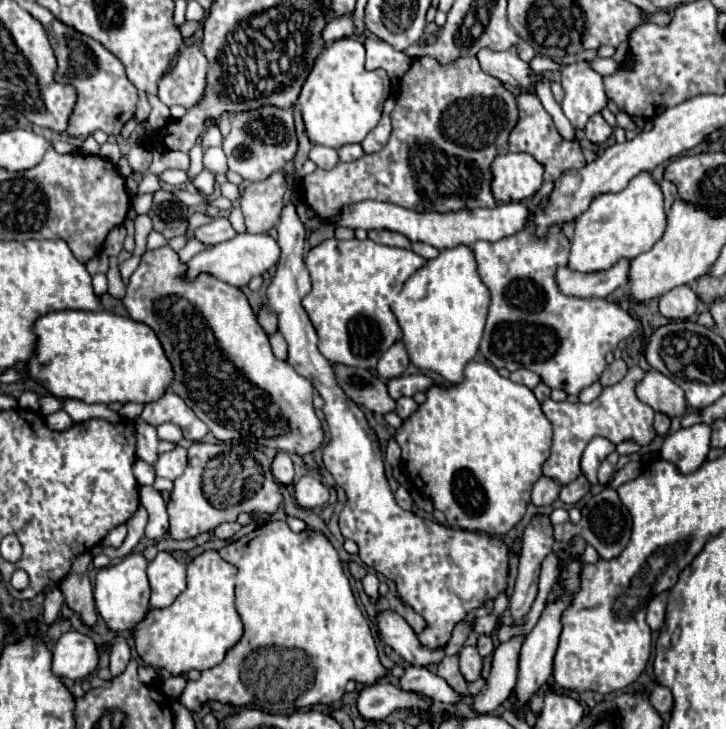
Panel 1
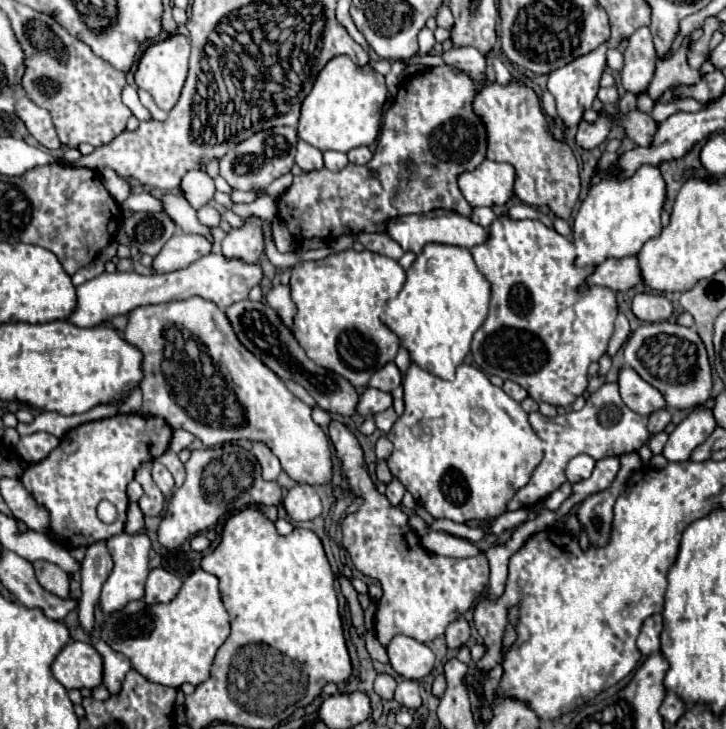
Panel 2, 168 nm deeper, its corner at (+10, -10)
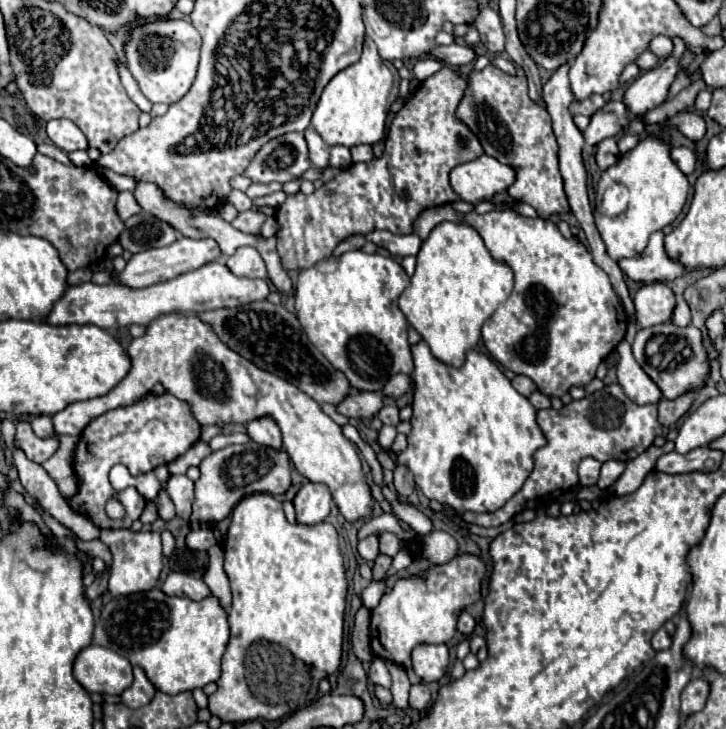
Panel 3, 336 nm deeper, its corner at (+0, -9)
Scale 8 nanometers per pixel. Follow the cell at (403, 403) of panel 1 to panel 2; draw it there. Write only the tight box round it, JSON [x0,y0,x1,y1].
[374,408,398,432]

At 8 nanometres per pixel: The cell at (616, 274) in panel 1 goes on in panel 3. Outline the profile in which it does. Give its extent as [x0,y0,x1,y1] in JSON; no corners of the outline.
[620,231,688,283]

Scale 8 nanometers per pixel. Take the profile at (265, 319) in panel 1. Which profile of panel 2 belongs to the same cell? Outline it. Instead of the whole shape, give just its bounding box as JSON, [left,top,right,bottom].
[226,300,360,416]

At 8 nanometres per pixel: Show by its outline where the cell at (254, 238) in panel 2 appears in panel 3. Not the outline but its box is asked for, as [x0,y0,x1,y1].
[226,247,266,279]

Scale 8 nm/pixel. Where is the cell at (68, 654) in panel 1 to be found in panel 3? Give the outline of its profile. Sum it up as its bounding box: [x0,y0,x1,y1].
[74,645,132,695]

